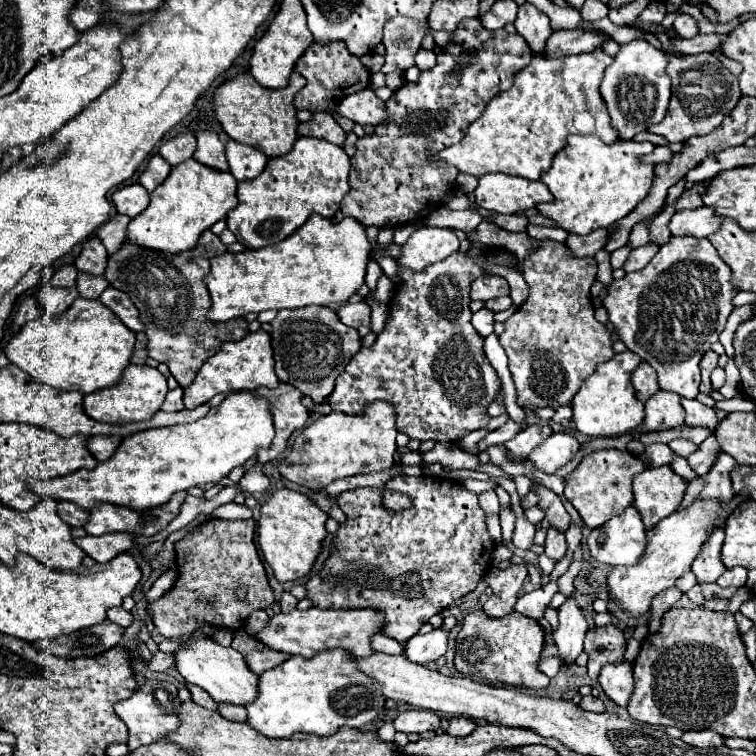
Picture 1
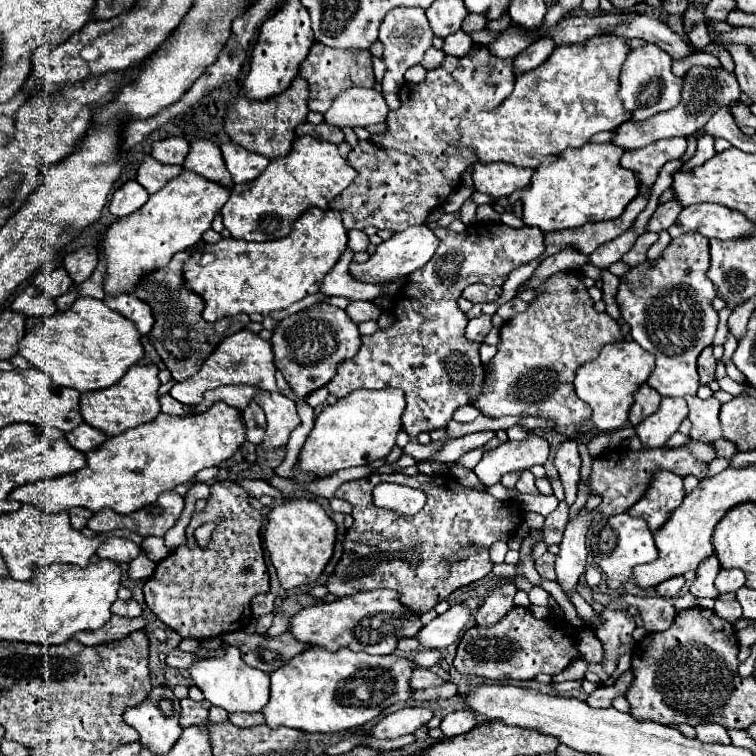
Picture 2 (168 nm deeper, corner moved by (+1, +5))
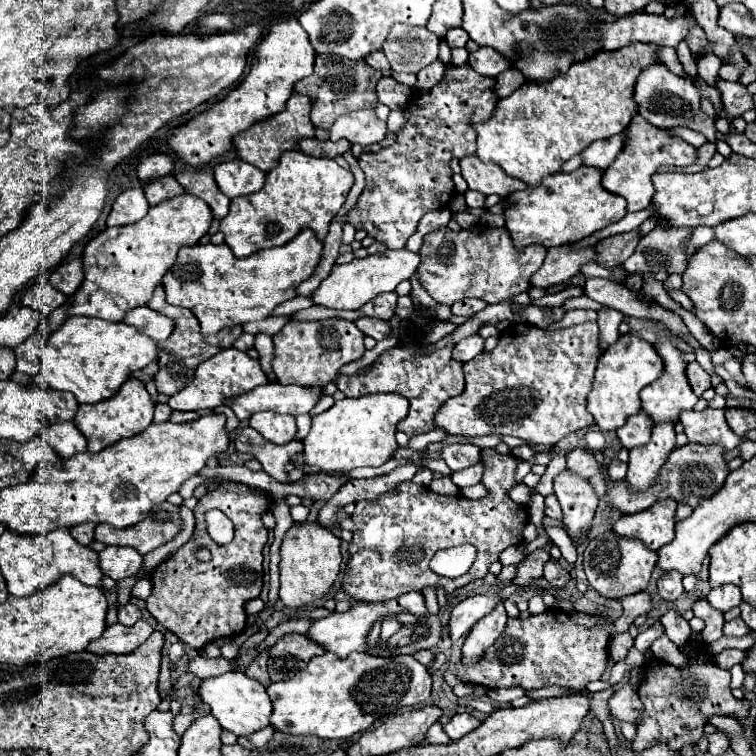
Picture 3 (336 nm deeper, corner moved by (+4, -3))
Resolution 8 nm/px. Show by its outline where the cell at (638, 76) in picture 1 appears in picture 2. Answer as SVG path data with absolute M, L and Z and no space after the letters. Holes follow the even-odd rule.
M646 44L644 48L632 50L624 62L622 76L620 76L620 90L618 96L622 98L626 110L632 112L632 120L646 120L658 112L666 112L682 100L682 78L672 74L672 60L670 56L660 50L656 44Z

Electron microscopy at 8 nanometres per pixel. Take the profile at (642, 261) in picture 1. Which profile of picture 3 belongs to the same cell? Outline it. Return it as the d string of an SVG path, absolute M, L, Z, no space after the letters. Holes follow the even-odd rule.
M653 228L641 238L637 250L623 262L623 268L629 274L647 274L659 270L667 270L669 274L685 272L687 258L683 246L689 234L689 228Z

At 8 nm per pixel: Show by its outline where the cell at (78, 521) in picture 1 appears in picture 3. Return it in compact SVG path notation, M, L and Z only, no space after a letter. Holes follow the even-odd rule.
M83 522L83 524L77 524L71 528L71 536L83 544L83 546L89 546L93 542L93 530L95 530L95 524L91 522Z

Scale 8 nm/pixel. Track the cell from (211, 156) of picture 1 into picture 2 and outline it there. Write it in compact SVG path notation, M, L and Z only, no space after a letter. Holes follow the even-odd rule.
M198 140L190 146L190 152L182 164L186 170L204 176L210 182L232 188L232 178L224 166L220 148L210 140Z

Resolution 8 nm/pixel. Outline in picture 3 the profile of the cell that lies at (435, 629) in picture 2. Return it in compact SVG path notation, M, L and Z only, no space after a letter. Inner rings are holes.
M501 586L491 588L487 594L481 594L481 596L469 596L469 598L465 598L463 602L459 602L451 610L449 638L453 642L457 642L461 636L469 634L469 630L473 628L473 624L495 608L495 604L499 602L499 590L501 590Z

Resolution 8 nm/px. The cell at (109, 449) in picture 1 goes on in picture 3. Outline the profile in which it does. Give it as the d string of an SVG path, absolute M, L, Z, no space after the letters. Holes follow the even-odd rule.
M61 422L61 424L49 426L47 430L43 430L41 438L47 438L47 444L53 446L53 450L57 450L57 454L63 460L87 450L87 440L75 428L73 422Z

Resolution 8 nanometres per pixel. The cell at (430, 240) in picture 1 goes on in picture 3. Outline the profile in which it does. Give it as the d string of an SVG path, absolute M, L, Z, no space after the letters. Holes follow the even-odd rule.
M407 248L401 250L385 250L383 254L373 254L367 258L355 258L349 264L333 266L331 274L321 282L321 286L311 294L315 304L337 308L337 310L357 310L365 302L373 300L383 292L395 292L397 284L411 278L419 266L419 252L411 252Z

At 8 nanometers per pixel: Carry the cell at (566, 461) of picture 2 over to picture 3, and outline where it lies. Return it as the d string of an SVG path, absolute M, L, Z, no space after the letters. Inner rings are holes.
M575 448L567 454L567 470L579 474L581 478L591 478L595 472L599 472L599 464L589 450Z

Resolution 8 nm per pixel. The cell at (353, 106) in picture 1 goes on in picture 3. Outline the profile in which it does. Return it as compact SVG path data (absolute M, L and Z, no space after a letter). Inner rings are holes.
M363 108L339 116L329 130L329 140L337 142L341 138L347 138L351 144L369 146L381 142L385 134L387 124L375 116L373 108Z

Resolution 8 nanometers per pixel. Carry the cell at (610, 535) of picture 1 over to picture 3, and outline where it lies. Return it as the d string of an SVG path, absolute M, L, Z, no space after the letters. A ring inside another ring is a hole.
M613 530L603 532L595 540L589 540L583 552L583 568L589 586L593 586L603 598L613 598L613 600L645 590L655 564L657 564L657 552L649 550L641 540L619 536Z

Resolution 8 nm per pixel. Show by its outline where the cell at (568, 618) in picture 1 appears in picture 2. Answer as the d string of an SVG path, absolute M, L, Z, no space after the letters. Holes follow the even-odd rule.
M582 508L566 524L566 532L560 542L560 552L556 556L558 584L562 586L566 596L570 590L576 590L578 578L586 570L586 532L592 524L592 518L592 512Z

